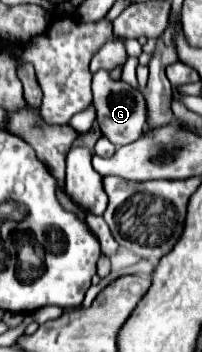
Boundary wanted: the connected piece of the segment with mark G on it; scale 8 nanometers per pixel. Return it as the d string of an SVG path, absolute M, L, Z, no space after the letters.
M98 70L94 74L92 92L94 92L94 108L96 108L100 130L114 146L130 144L142 136L148 118L148 108L146 108L146 96L140 88L126 84L124 80L110 78L108 70Z

